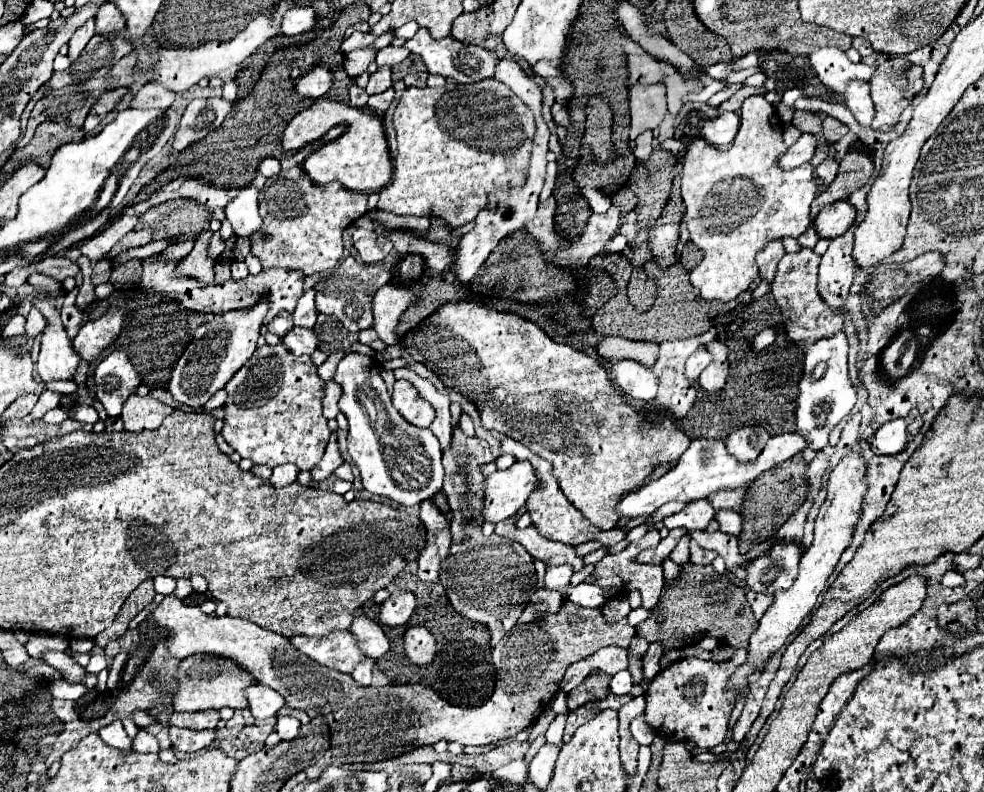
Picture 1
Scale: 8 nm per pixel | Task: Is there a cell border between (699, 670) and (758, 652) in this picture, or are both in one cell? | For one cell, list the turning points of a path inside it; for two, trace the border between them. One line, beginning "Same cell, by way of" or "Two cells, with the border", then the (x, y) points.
Two cells, with the border (732, 708), (732, 694), (730, 694), (730, 692), (726, 690), (726, 686), (728, 685), (727, 681), (735, 672), (735, 669), (746, 661), (747, 650)

